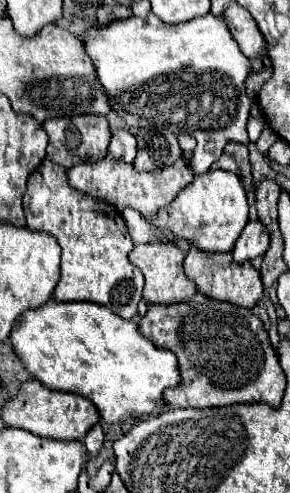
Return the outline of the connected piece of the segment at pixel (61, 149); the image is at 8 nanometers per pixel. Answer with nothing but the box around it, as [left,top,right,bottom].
[44,116,110,168]

